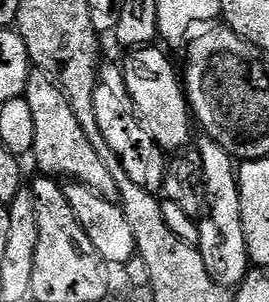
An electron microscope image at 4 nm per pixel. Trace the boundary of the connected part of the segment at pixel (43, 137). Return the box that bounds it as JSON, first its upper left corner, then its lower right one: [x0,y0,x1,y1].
[23,69,116,200]

